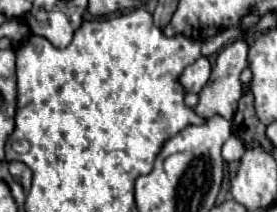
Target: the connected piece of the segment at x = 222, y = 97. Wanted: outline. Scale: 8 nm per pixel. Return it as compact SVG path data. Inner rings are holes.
M236 40L234 44L226 46L212 68L210 80L198 94L198 104L194 112L202 118L222 116L232 120L236 112L236 104L242 96L242 82L240 72L246 68L248 58L248 44Z

